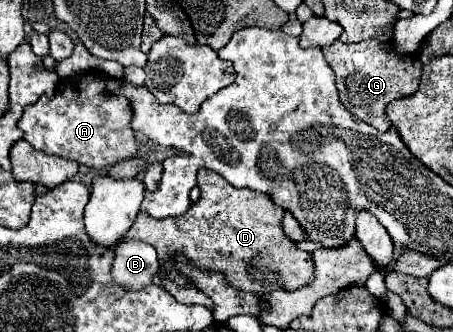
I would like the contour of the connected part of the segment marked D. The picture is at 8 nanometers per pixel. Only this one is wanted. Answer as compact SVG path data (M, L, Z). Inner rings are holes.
M206 168L198 170L198 188L200 200L194 202L186 214L154 220L152 216L146 216L146 212L140 212L132 228L124 236L124 240L134 238L148 242L150 246L156 248L160 264L164 266L166 280L184 288L194 286L192 280L188 280L178 272L176 256L184 256L186 264L190 264L192 268L208 272L216 270L224 274L224 278L232 284L232 288L246 290L252 294L266 294L276 288L298 290L310 284L310 280L314 280L312 254L300 250L296 242L282 232L284 208L278 208L278 204L274 204L270 196L254 190L234 188L222 176ZM248 262L250 266L258 266L260 270L278 274L278 282L270 284L254 280L248 274Z

